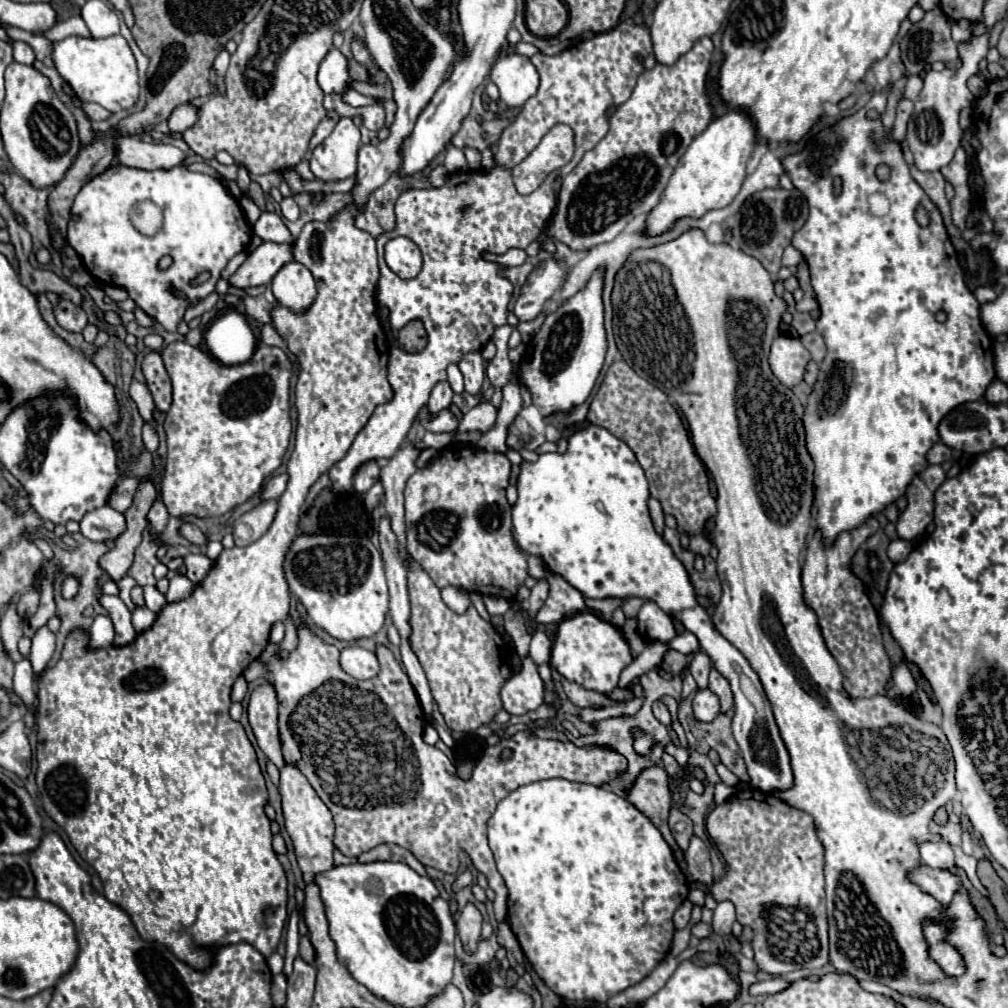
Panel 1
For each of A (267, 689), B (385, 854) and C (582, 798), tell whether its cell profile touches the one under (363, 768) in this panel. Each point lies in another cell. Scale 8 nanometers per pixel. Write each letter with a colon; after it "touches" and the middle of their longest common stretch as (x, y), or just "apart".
A: touches (277, 719)
B: touches (377, 846)
C: touches (494, 811)

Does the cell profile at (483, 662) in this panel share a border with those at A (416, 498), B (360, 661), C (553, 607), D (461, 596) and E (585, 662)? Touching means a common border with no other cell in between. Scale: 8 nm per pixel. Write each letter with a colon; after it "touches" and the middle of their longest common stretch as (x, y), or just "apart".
A: touches (424, 570)
B: apart
C: apart
D: touches (449, 606)
E: apart

